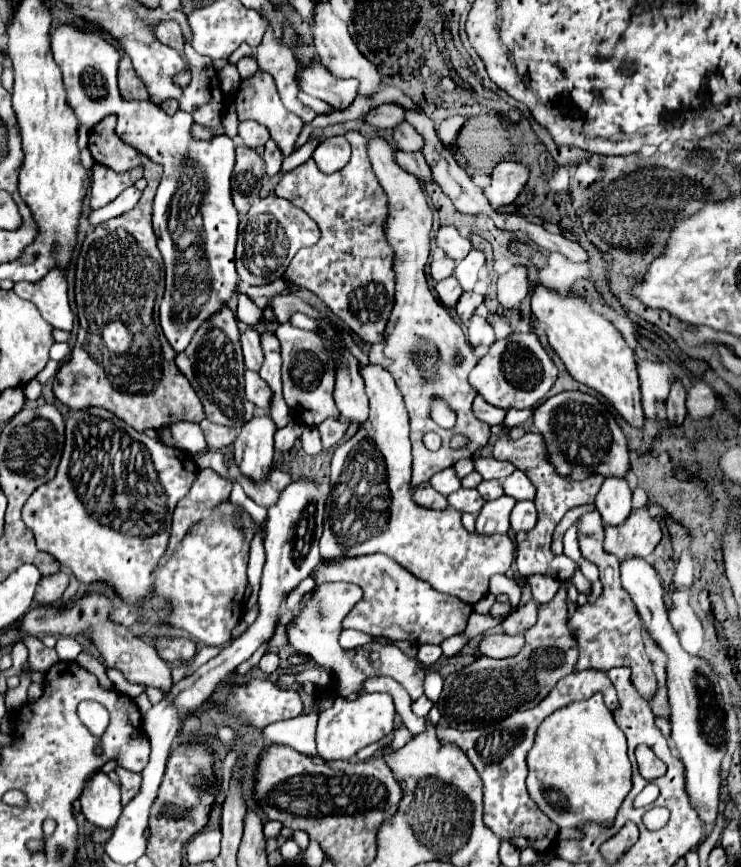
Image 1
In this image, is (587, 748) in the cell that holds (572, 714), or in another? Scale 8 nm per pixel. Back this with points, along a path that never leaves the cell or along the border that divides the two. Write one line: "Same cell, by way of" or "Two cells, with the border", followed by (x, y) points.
Same cell, by way of (579, 732)

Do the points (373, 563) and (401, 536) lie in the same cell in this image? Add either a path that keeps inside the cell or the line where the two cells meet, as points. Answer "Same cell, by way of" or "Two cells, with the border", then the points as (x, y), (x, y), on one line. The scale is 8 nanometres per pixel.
Two cells, with the border (334, 560), (375, 553), (385, 554), (393, 558), (393, 561), (398, 562), (408, 572), (414, 574), (416, 578)

